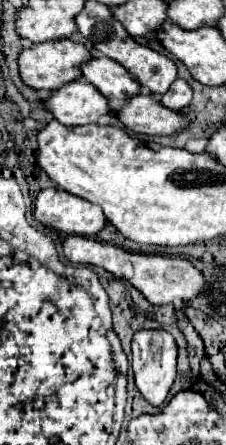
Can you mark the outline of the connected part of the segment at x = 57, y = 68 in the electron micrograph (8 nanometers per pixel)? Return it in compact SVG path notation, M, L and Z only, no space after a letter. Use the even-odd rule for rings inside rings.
M62 38L56 42L38 42L32 44L30 48L24 48L18 56L18 72L20 72L20 80L34 88L34 90L56 90L76 78L80 78L80 66L82 62L88 62L92 58L90 50L80 44L74 42L70 38Z

